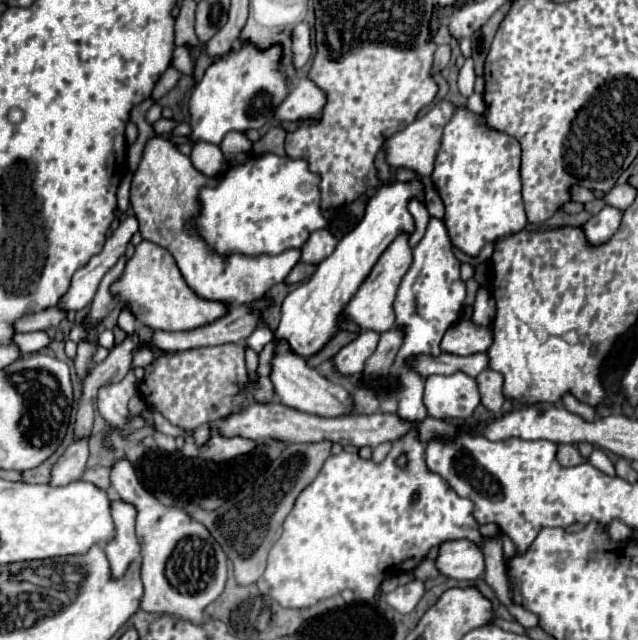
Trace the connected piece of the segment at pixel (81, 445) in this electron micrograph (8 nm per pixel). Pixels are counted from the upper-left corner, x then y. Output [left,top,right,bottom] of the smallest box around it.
[51,437,89,485]

